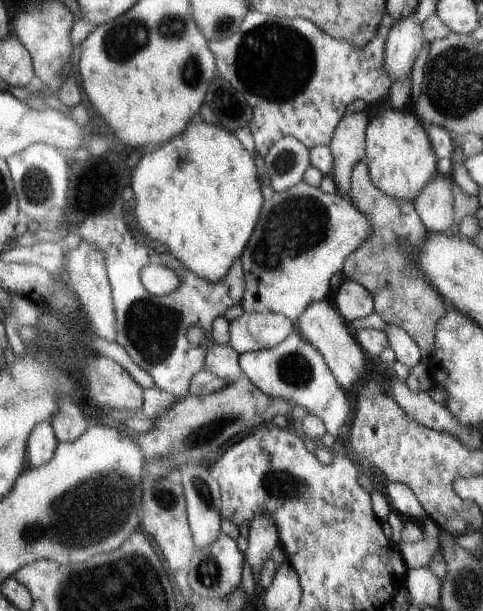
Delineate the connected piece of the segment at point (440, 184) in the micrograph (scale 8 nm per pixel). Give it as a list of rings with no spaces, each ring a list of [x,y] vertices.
[[[442,173],[430,180],[412,202],[427,230],[437,234],[451,231],[455,214],[453,183]]]

